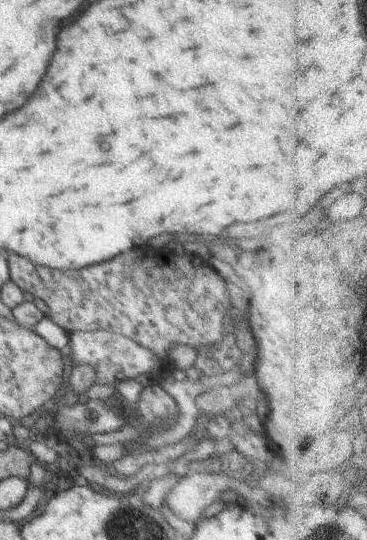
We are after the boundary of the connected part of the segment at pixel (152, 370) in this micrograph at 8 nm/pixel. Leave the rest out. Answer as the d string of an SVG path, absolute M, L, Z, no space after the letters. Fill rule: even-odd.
M74 331L69 333L71 349L73 349L73 359L68 357L67 364L89 364L97 369L97 383L118 384L121 381L135 379L137 376L145 374L155 374L160 369L154 351L149 348L137 345L127 336L117 335L115 332L108 331Z

